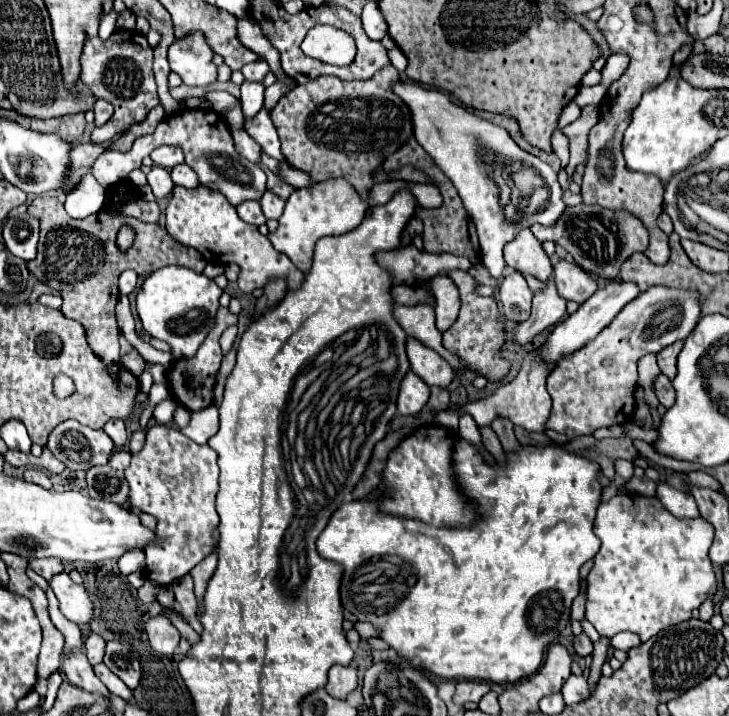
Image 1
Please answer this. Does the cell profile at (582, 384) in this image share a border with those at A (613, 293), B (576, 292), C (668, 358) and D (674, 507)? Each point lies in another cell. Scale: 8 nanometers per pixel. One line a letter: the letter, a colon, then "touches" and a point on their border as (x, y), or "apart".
A: touches (599, 331)
B: apart
C: touches (670, 345)
D: apart

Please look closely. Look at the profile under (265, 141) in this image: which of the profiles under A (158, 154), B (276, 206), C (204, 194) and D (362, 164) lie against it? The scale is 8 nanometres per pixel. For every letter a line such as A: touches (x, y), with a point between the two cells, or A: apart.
A: apart
B: apart
C: apart
D: touches (277, 134)

